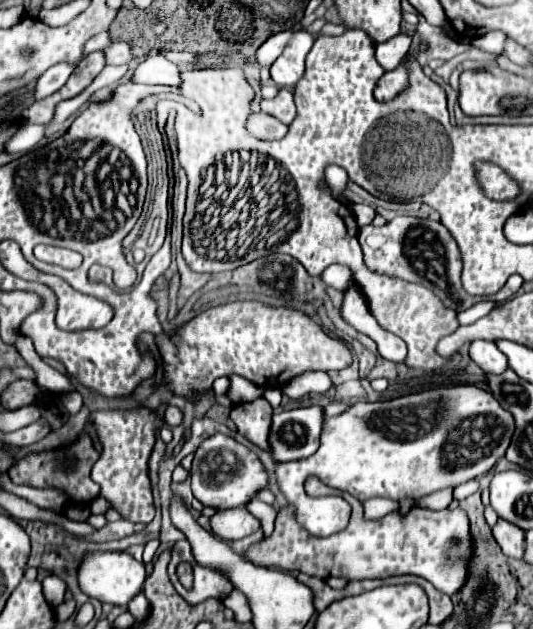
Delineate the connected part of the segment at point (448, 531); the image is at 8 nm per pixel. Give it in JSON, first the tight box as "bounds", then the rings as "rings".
{"bounds":[244,479,470,595],"rings":[[[318,479],[306,481],[306,491],[310,497],[324,497],[324,495],[340,495],[352,507],[350,523],[344,531],[334,533],[330,537],[312,537],[298,525],[292,505],[284,505],[278,511],[276,527],[270,537],[248,547],[244,553],[246,561],[252,561],[260,567],[276,567],[286,573],[300,571],[308,575],[316,575],[320,579],[326,577],[344,577],[352,579],[384,579],[392,575],[418,575],[428,579],[436,589],[446,595],[454,595],[460,591],[460,585],[468,579],[468,555],[470,555],[470,521],[468,515],[456,509],[442,509],[432,511],[424,507],[412,507],[406,515],[392,511],[390,515],[370,521],[364,519],[362,503],[352,497],[350,493],[342,493],[332,489]]]}

